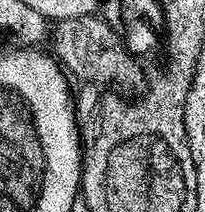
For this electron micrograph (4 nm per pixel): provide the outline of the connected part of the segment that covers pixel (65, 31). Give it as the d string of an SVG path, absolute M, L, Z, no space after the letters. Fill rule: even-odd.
M99 16L89 18L63 18L53 27L52 42L57 61L71 75L75 74L82 82L95 82L102 88L122 88L118 86L134 86L141 80L135 55L126 49L123 35L117 29L113 30ZM58 53L58 54L57 54ZM70 70L71 71L70 71Z

